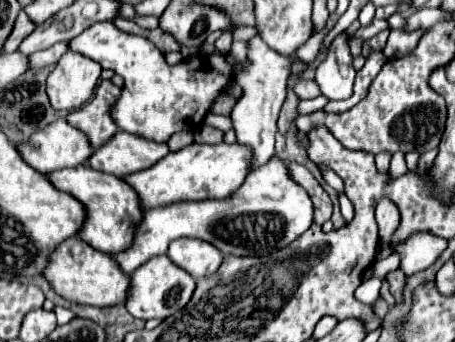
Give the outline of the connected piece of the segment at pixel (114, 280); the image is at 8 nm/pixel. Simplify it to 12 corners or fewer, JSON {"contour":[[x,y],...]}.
{"contour":[[66,238],[42,276],[58,296],[124,304],[130,278],[114,258]]}

